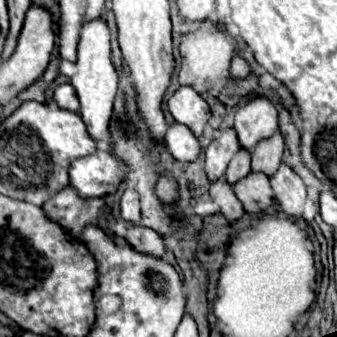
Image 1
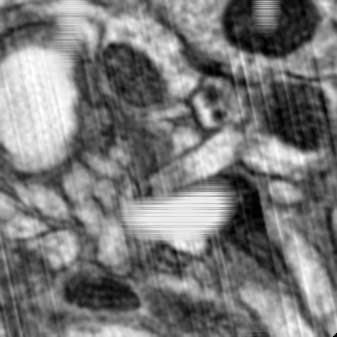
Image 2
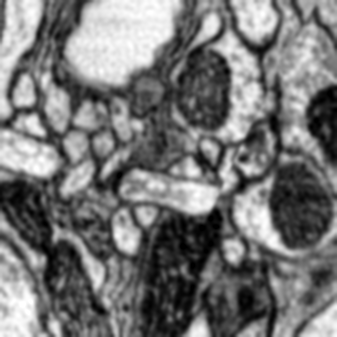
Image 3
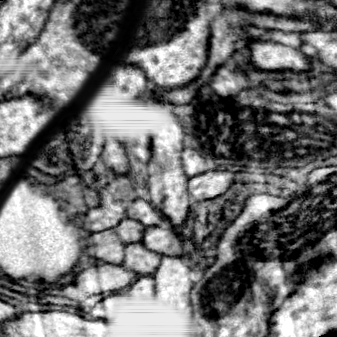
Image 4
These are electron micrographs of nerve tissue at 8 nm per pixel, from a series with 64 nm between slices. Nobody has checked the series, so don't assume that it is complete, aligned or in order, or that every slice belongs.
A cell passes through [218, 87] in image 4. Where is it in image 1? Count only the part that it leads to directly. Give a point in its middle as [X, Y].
[66, 98]

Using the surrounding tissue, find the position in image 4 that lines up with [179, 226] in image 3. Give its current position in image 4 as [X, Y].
[198, 132]

